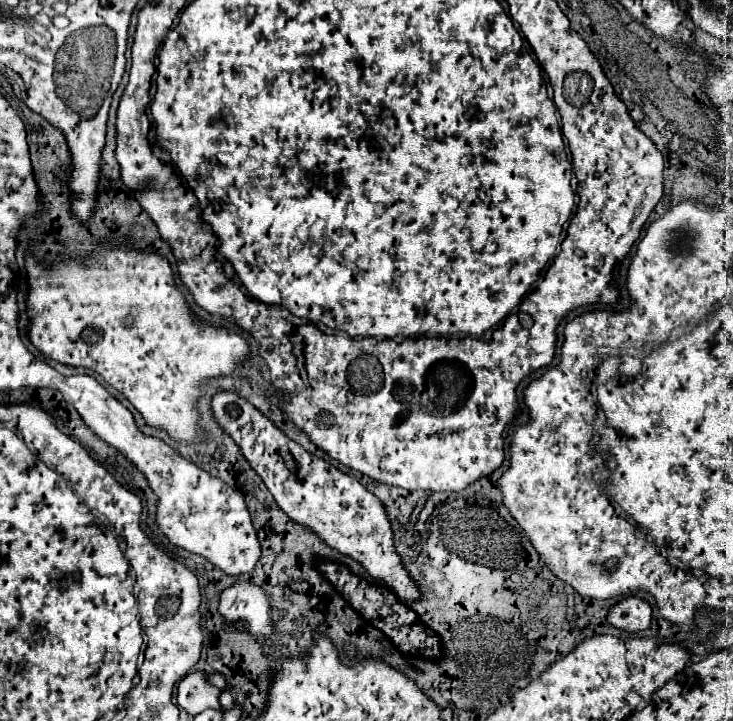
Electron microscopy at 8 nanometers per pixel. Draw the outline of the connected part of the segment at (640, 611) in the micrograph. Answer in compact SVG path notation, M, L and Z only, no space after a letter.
M628 596L620 600L608 612L608 622L626 632L646 630L650 626L650 618L652 618L650 604L638 596Z

